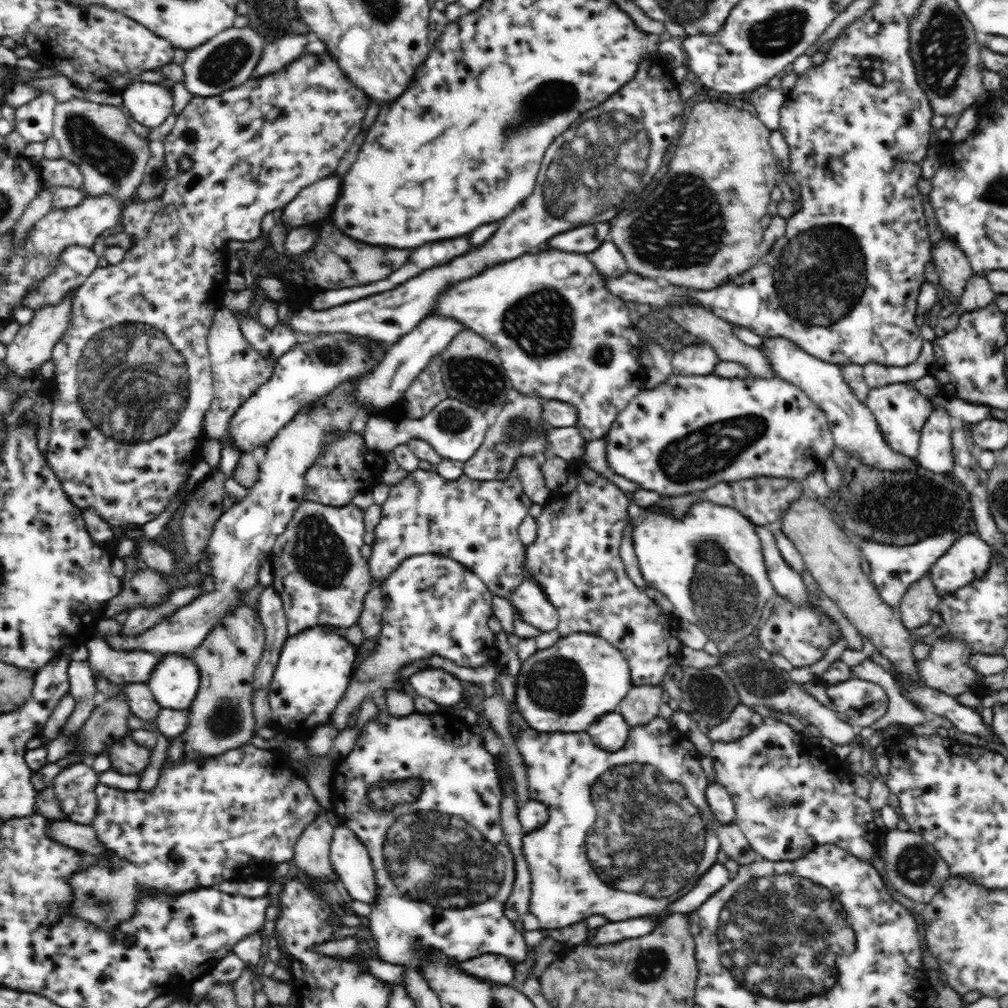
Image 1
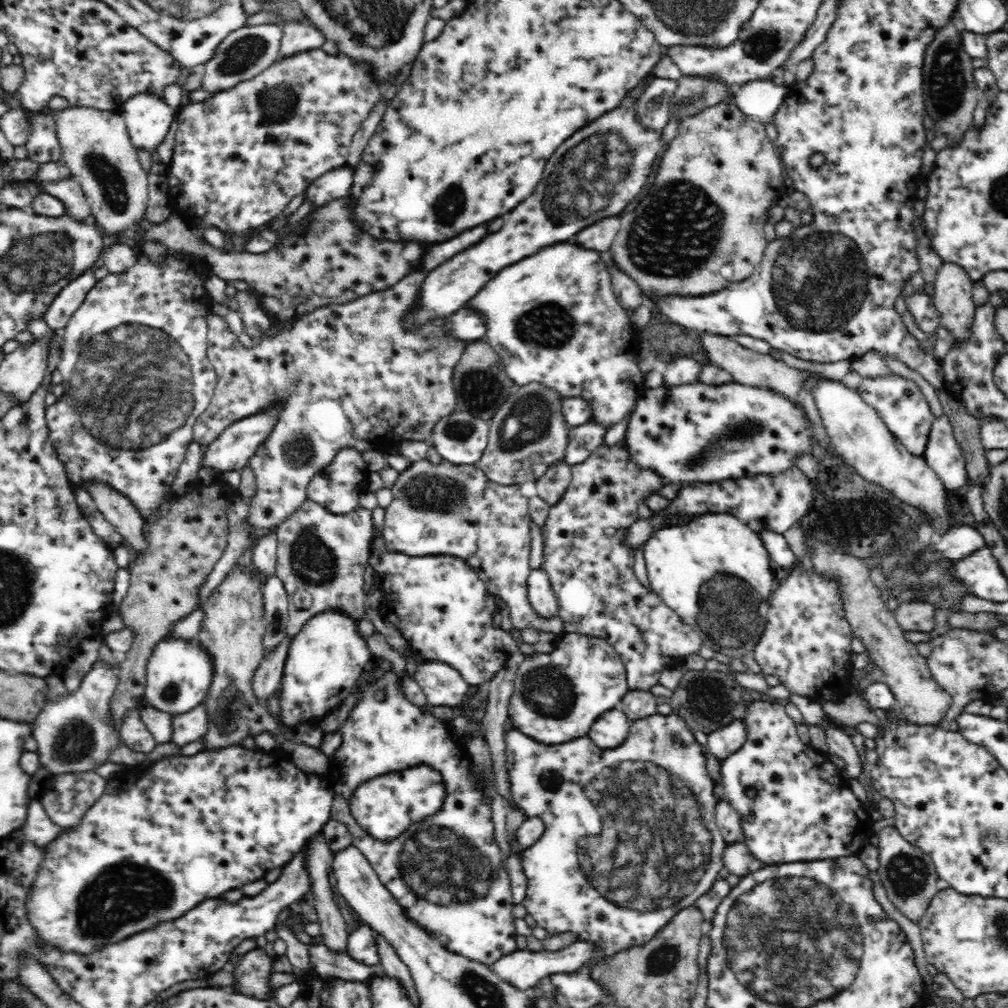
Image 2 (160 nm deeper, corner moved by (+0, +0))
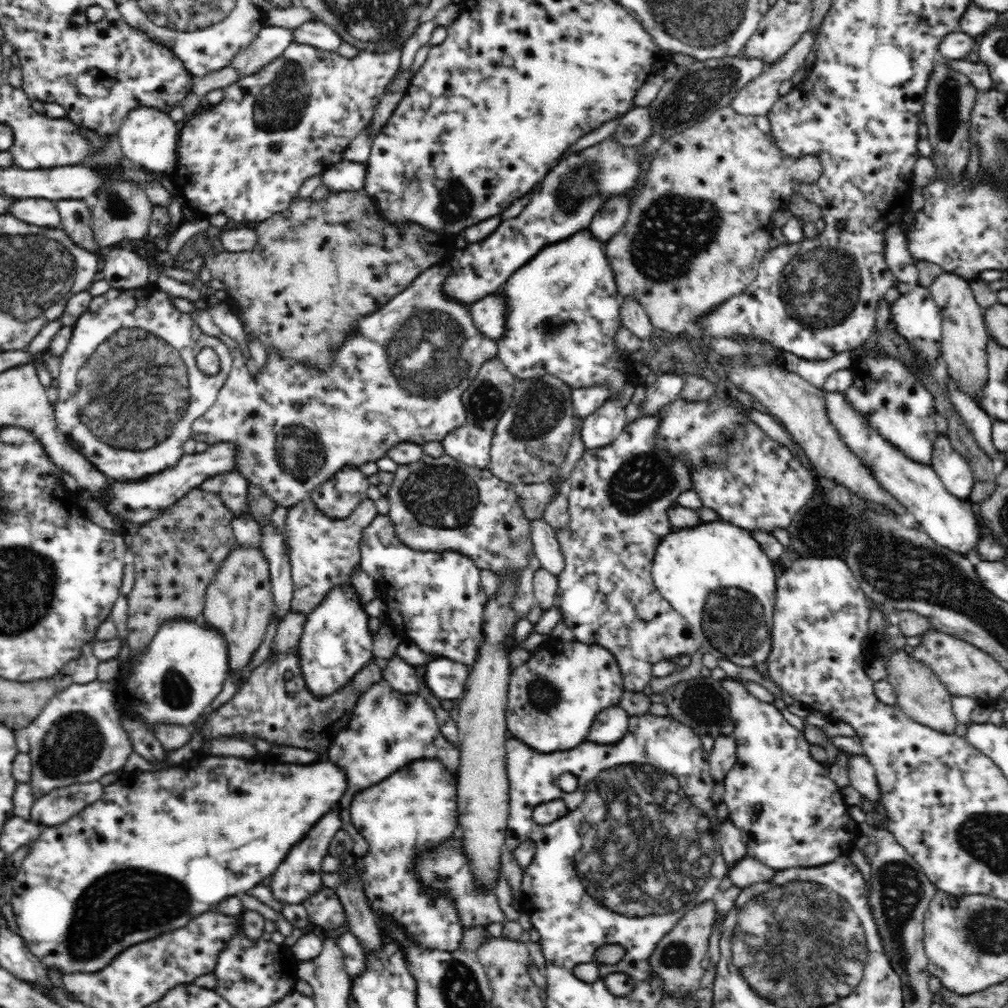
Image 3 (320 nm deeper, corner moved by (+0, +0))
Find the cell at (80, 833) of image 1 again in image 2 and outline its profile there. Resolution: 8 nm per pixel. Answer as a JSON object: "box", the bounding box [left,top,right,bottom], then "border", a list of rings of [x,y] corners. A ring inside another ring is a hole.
{"box":[21,799,62,848],"border":[[[39,799],[32,800],[28,806],[28,818],[21,826],[22,841],[26,844],[43,848],[46,844],[54,842],[62,832],[62,826],[54,825]]]}

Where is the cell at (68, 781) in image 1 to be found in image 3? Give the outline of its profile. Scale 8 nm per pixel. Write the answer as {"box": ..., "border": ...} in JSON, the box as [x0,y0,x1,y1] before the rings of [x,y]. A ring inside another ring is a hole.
{"box":[31,780,104,826],"border":[[[98,780],[54,788],[52,792],[35,800],[31,808],[31,818],[46,826],[64,824],[72,816],[100,800],[103,790],[104,786]]]}

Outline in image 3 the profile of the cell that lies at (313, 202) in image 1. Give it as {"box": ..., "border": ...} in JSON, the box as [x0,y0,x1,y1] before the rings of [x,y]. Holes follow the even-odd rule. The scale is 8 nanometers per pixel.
{"box":[315,159,367,195],"border":[[[346,159],[325,170],[315,183],[325,184],[330,195],[336,191],[362,191],[366,178],[367,163],[357,163]]]}

